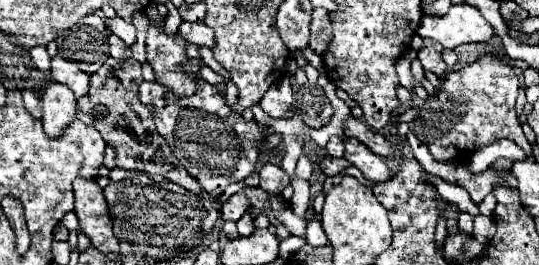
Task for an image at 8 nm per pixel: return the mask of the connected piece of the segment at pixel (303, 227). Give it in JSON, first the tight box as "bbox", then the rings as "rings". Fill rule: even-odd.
{"bbox":[271,197,307,239],"rings":[[[273,197],[273,201],[271,201],[271,209],[277,213],[277,219],[287,227],[287,231],[289,231],[291,235],[297,235],[297,237],[303,237],[303,239],[305,239],[305,233],[307,233],[307,219],[295,215],[291,209],[279,211],[279,209],[277,209],[277,205],[279,205],[277,201],[279,201],[279,197]]]}

